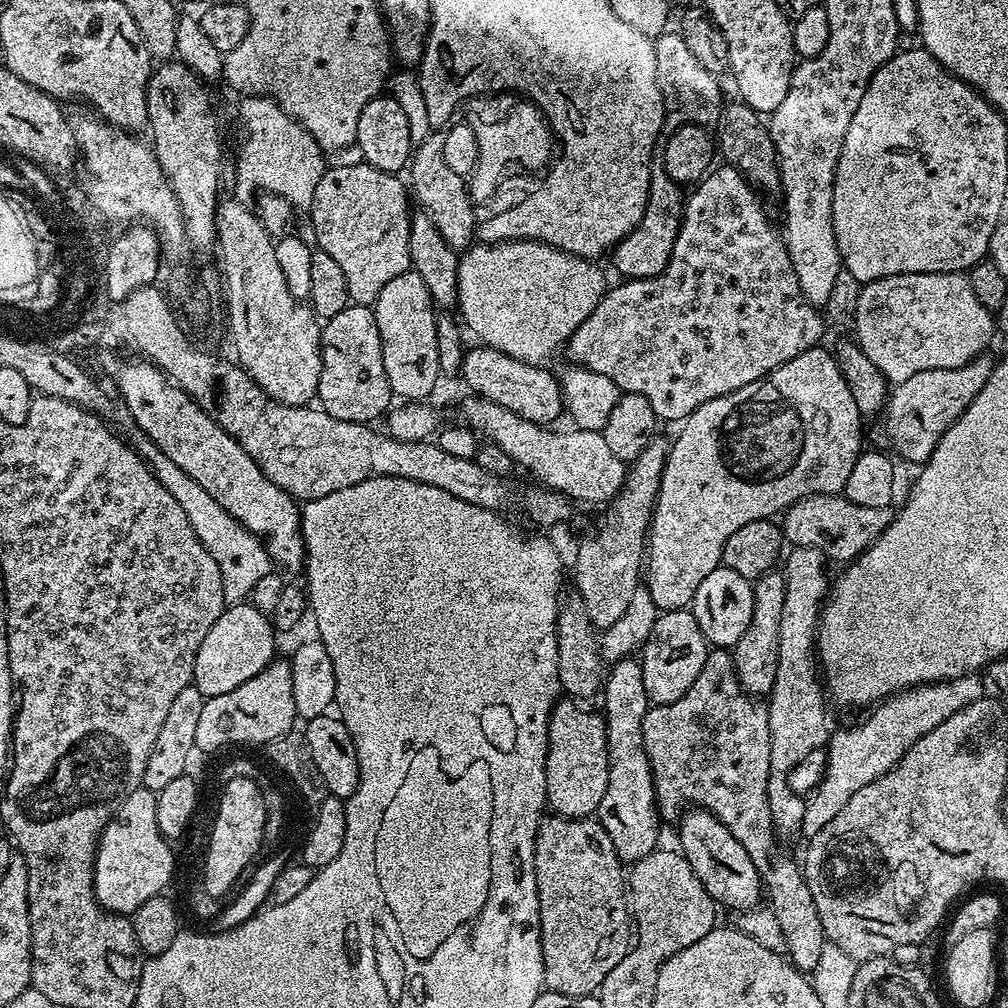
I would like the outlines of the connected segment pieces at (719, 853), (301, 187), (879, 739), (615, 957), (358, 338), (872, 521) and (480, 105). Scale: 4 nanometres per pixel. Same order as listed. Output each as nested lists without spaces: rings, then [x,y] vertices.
[[[693,807],[679,817],[680,845],[690,869],[694,870],[699,882],[709,892],[717,905],[732,908],[733,913],[747,912],[757,907],[762,900],[762,881],[750,854],[742,847],[742,842],[722,826],[722,822],[705,808]]]
[[[244,96],[239,100],[240,118],[248,134],[238,158],[234,160],[233,197],[249,205],[259,192],[263,192],[289,201],[293,209],[309,209],[322,174],[328,167],[324,150],[300,123],[282,111],[276,101],[266,96]]]
[[[973,674],[959,676],[953,680],[939,680],[937,684],[920,684],[916,688],[905,688],[904,691],[889,696],[887,700],[875,705],[873,712],[876,713],[869,720],[862,721],[857,728],[848,728],[845,732],[833,731],[826,745],[828,769],[825,770],[816,793],[812,797],[809,795],[806,800],[803,835],[811,838],[818,834],[818,830],[822,830],[822,826],[826,826],[826,822],[830,822],[830,818],[834,818],[834,814],[838,814],[838,810],[842,810],[842,806],[846,806],[846,802],[850,802],[850,798],[854,798],[858,790],[862,790],[862,786],[870,786],[870,782],[882,778],[882,774],[896,767],[897,762],[906,754],[906,750],[910,750],[910,746],[918,742],[918,738],[930,734],[934,726],[942,726],[942,722],[946,722],[950,714],[958,714],[958,710],[970,706],[970,702],[981,699],[985,695],[986,684],[984,680],[980,681],[980,678],[979,675]]]
[[[545,815],[536,831],[534,870],[540,903],[544,988],[567,996],[591,996],[598,993],[606,974],[621,962],[630,949],[626,872],[614,850],[614,842],[610,842],[610,834],[606,834],[596,818],[571,820],[569,816]]]
[[[349,303],[342,314],[334,314],[334,318],[323,321],[320,330],[320,353],[322,354],[322,378],[318,382],[319,407],[326,414],[338,418],[342,422],[358,422],[371,425],[389,411],[394,397],[392,387],[386,378],[386,366],[382,366],[382,338],[378,334],[378,322],[375,311],[367,304]]]
[[[843,494],[808,496],[787,509],[782,516],[782,536],[789,545],[818,550],[829,561],[851,562],[860,556],[890,526],[892,508],[858,506]]]
[[[481,94],[467,101],[470,133],[479,137],[486,160],[524,160],[538,166],[548,154],[548,134],[540,124],[540,109],[519,94]]]

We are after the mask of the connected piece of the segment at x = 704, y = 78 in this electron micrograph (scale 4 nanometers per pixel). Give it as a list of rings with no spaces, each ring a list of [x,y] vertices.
[[[665,30],[655,37],[654,40],[654,74],[658,82],[658,90],[664,99],[664,118],[669,125],[679,126],[681,124],[698,124],[701,126],[712,126],[721,119],[726,107],[726,99],[720,93],[720,84],[710,70],[704,69],[701,63],[690,54],[689,47],[683,41],[679,31]]]

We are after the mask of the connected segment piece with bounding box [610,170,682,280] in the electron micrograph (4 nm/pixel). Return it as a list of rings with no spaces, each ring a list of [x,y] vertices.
[[[653,171],[650,178],[652,191],[648,193],[642,222],[638,222],[638,226],[634,226],[634,230],[630,230],[630,234],[626,234],[626,238],[618,241],[610,253],[610,259],[612,259],[613,266],[616,267],[617,274],[624,280],[650,278],[662,274],[662,270],[666,270],[668,259],[674,250],[676,236],[680,232],[682,204],[679,199],[677,201],[664,200],[664,184],[666,185],[666,177],[663,171]]]

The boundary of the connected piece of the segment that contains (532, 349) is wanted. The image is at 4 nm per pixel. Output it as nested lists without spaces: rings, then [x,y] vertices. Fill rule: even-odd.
[[[510,240],[503,244],[477,243],[460,256],[458,266],[458,316],[463,327],[477,336],[481,345],[497,348],[508,356],[527,364],[545,363],[544,359],[563,345],[566,332],[560,328],[548,328],[548,308],[584,308],[598,306],[606,291],[604,272],[599,263],[583,256],[564,252],[552,244],[541,244],[538,240]]]

